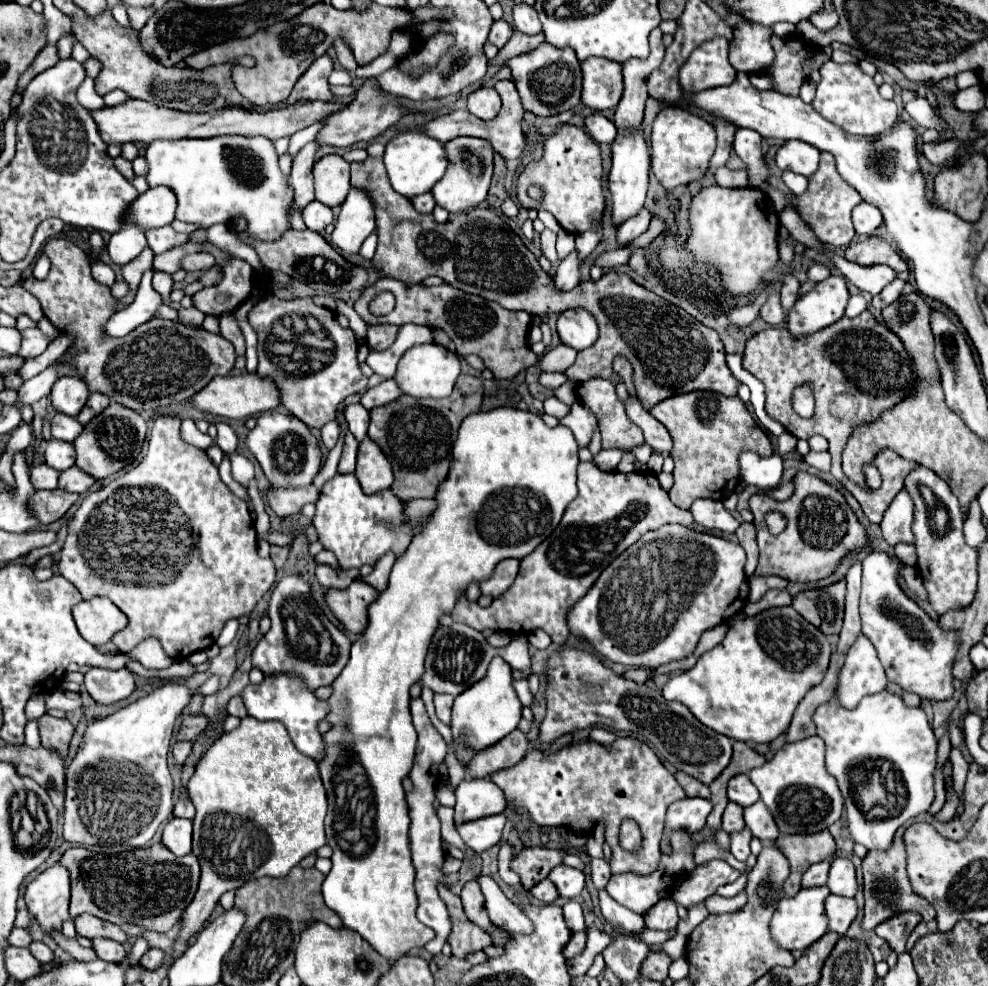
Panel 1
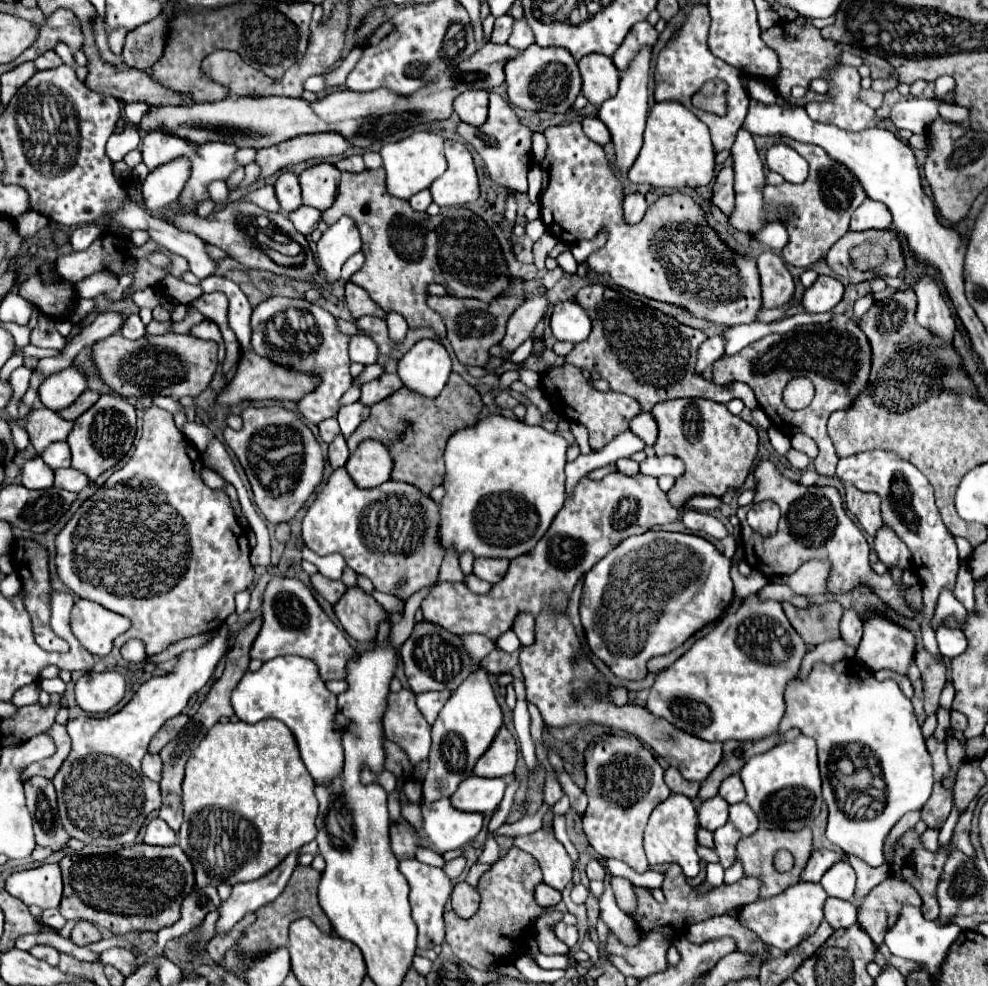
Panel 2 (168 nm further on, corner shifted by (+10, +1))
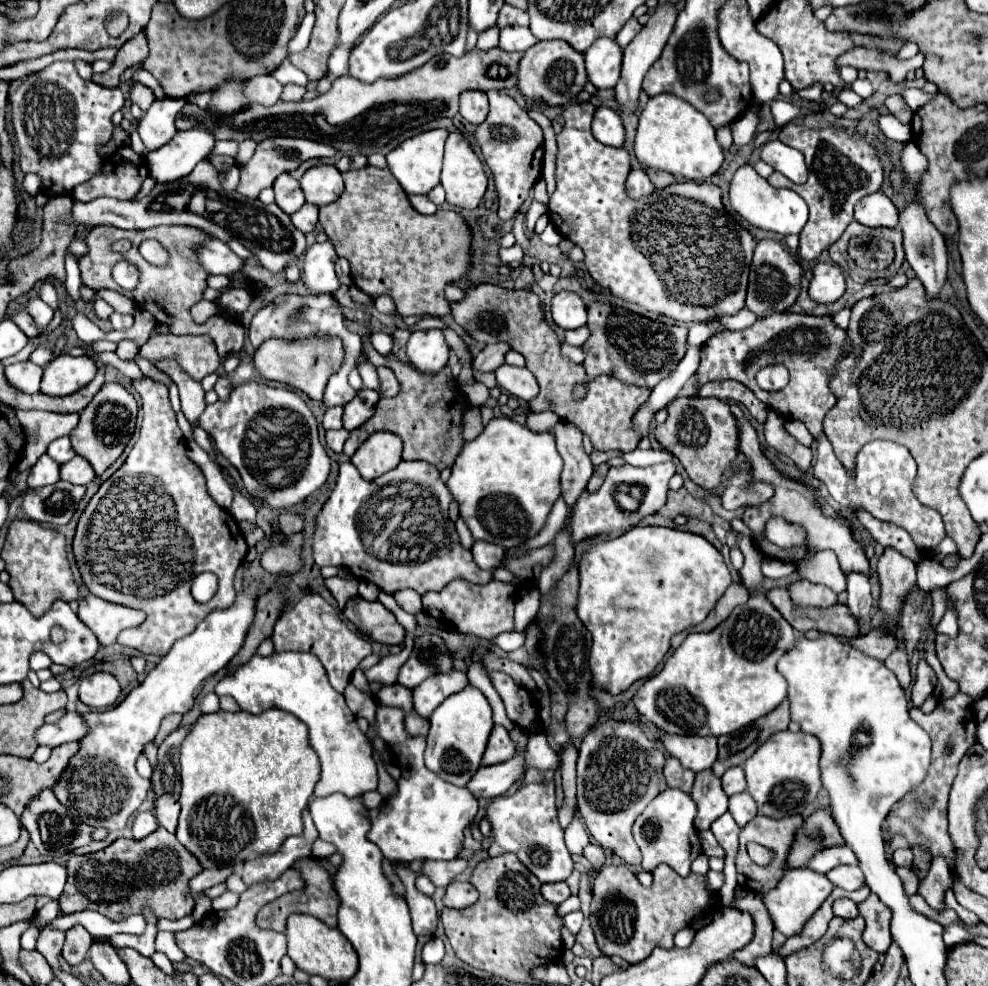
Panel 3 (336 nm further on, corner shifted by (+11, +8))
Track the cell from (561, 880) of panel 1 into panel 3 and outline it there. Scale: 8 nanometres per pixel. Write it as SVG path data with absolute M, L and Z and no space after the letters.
M555 782L525 784L511 796L493 798L487 806L487 820L493 830L493 844L489 846L489 856L501 856L505 852L515 854L529 872L533 872L541 882L561 882L573 872L571 854L563 842L563 830L557 822L555 806Z

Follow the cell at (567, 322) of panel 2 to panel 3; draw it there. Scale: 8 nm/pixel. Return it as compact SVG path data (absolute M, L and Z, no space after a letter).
M559 292L551 300L551 316L555 324L563 330L573 330L587 324L587 308L579 294Z

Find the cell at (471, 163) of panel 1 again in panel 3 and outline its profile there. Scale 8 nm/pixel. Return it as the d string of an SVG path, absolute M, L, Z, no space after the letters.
M457 132L449 134L441 174L441 186L447 192L447 202L451 206L473 210L479 206L487 190L487 182L483 164L473 152L469 140Z

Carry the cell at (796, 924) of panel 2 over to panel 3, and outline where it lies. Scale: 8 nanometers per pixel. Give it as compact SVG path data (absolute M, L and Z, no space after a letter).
M797 868L797 870L787 870L785 878L779 880L777 888L773 888L773 892L767 892L763 896L763 902L775 922L775 928L785 936L795 936L801 932L801 928L813 916L813 912L825 902L825 898L831 894L833 888L835 886L825 874L813 872L811 868Z

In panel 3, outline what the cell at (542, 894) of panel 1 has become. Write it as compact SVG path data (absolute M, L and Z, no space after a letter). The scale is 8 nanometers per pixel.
M555 882L555 884L543 884L541 886L541 894L545 896L545 900L553 902L553 904L561 904L563 900L567 900L571 896L569 886L565 882Z

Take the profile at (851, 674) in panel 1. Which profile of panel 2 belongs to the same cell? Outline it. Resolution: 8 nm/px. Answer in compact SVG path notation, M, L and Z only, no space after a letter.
M844 611L842 615L842 623L840 623L840 633L842 633L842 641L846 645L858 647L860 639L862 639L862 619L856 611Z

